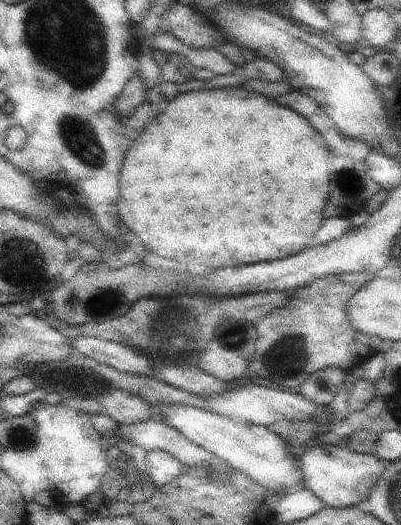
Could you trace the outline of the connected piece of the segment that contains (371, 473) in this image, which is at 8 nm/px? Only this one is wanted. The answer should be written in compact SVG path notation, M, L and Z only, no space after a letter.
M317 443L299 453L307 487L325 506L333 508L365 506L371 491L384 473L384 464L376 454L359 454L348 446Z

